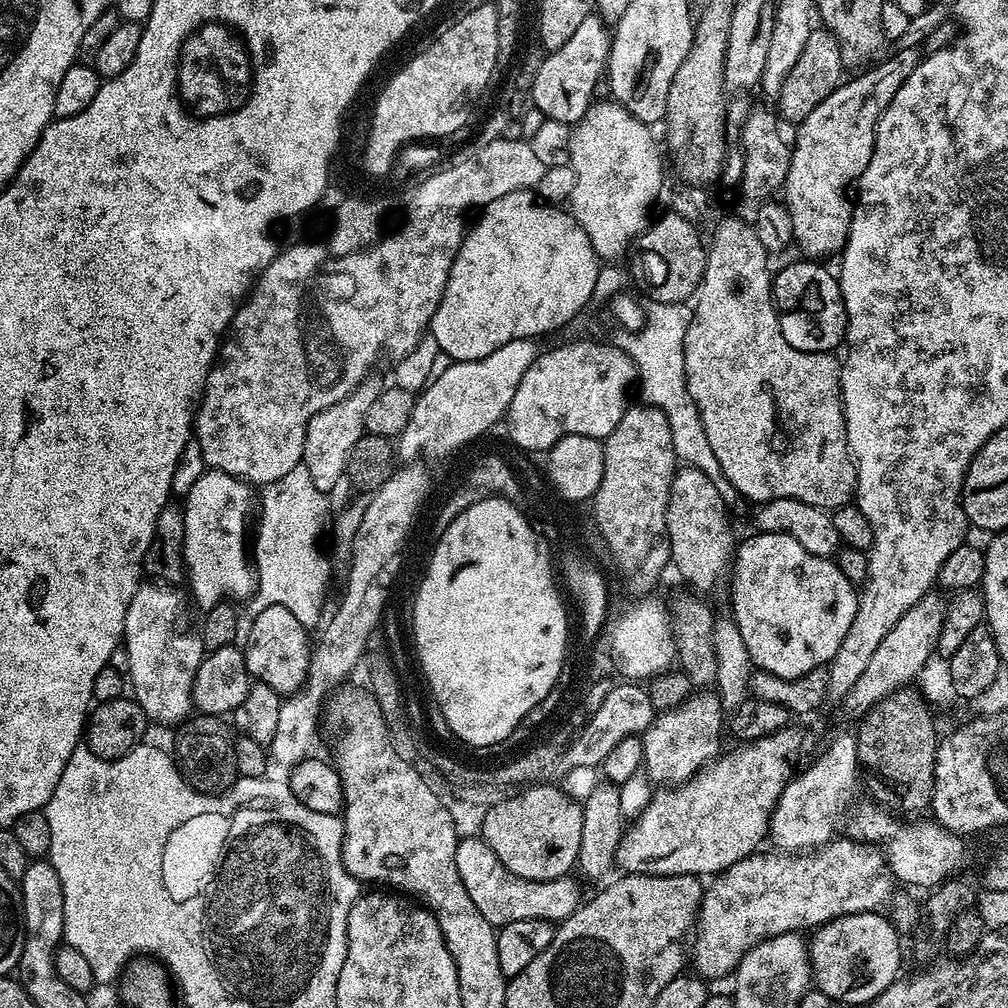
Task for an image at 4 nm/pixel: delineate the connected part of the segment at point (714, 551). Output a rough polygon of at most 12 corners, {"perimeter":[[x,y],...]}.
{"perimeter":[[702,470],[670,486],[670,564],[700,594],[725,583],[734,540]]}

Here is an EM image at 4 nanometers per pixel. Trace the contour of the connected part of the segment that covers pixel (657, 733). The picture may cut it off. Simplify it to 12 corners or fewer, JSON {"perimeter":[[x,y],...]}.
{"perimeter":[[700,690],[643,733],[656,786],[684,784],[721,755],[726,712]]}

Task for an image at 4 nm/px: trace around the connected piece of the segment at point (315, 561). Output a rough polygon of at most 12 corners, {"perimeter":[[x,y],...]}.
{"perimeter":[[303,464],[267,485],[254,540],[256,615],[321,623],[332,514]]}

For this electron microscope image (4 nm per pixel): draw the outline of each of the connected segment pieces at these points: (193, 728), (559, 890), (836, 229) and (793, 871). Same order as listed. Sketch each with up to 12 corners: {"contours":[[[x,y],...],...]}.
{"contours":[[[196,714],[175,729],[174,759],[205,794],[238,778],[234,732]],[[479,835],[457,843],[474,906],[494,926],[559,922],[582,903],[571,875],[520,878]],[[920,48],[799,121],[782,203],[808,258],[843,253],[850,189]],[[837,838],[757,850],[705,887],[705,981],[778,934],[893,899],[888,859]]]}

